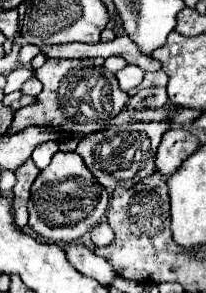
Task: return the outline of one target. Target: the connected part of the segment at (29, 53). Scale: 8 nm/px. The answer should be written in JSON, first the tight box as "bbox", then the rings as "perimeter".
{"bbox":[18,45,40,66],"perimeter":[[[25,45],[23,46],[18,54],[19,62],[23,66],[30,65],[33,58],[40,53],[40,48],[36,45]]]}

